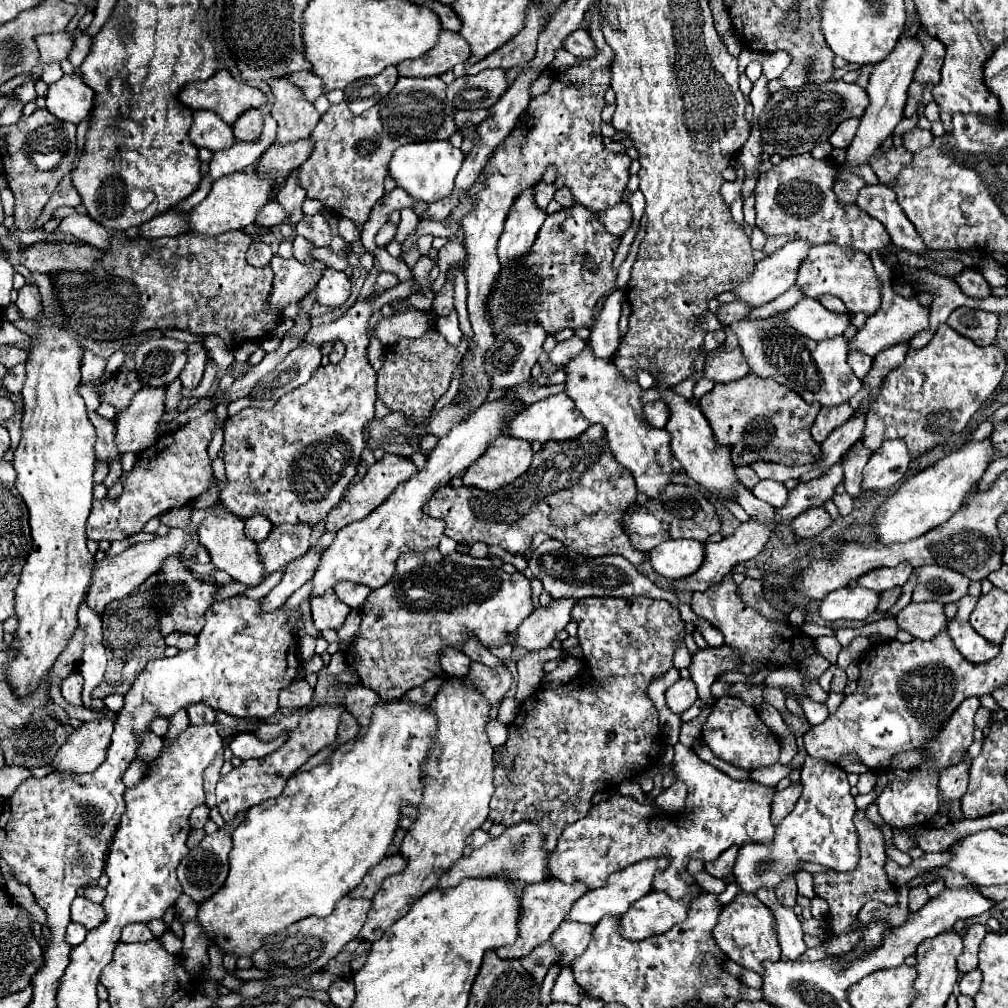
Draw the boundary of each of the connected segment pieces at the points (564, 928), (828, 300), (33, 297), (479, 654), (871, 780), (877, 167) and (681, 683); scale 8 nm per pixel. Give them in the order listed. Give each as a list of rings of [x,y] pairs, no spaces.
[[[564,921],[558,925],[558,929],[552,933],[550,941],[552,941],[552,947],[556,947],[556,951],[560,953],[560,965],[566,963],[570,965],[572,959],[580,957],[588,943],[590,943],[590,937],[592,937],[592,925],[584,925],[584,923],[578,923],[578,921]]]
[[[822,295],[822,297],[818,297],[818,301],[820,301],[826,309],[830,309],[830,311],[836,311],[836,313],[846,313],[846,307],[844,307],[844,303],[842,303],[838,297],[832,297],[832,295]]]
[[[24,285],[22,289],[18,289],[16,307],[20,309],[20,313],[22,313],[22,319],[24,319],[24,321],[34,323],[34,321],[36,321],[36,317],[38,317],[38,313],[40,313],[40,309],[42,309],[38,287],[28,287],[28,285]]]
[[[468,637],[462,645],[462,653],[466,653],[472,661],[480,661],[486,665],[500,665],[502,661],[498,657],[494,657],[476,637]]]
[[[866,771],[866,773],[860,775],[860,781],[858,781],[856,787],[858,787],[860,793],[870,793],[874,789],[874,785],[876,785],[876,773],[874,771]]]
[[[892,147],[890,151],[876,151],[876,155],[872,157],[870,167],[874,169],[878,181],[882,185],[888,185],[898,177],[898,173],[912,161],[912,153],[906,147]]]
[[[678,679],[672,687],[666,689],[668,709],[674,711],[676,715],[680,715],[682,711],[686,711],[696,699],[698,699],[696,685],[690,679]]]

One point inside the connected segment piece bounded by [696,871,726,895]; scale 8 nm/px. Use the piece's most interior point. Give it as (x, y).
(710, 884)

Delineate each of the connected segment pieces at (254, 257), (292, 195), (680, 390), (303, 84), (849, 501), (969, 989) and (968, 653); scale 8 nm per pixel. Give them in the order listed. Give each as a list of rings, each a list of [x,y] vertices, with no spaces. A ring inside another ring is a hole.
[[[254,241],[254,243],[250,245],[248,253],[246,253],[246,259],[248,259],[248,263],[250,263],[252,267],[266,267],[266,265],[270,265],[272,255],[274,255],[274,253],[272,253],[270,245],[260,243],[260,241]]]
[[[294,169],[294,171],[288,175],[288,179],[284,181],[284,187],[280,187],[276,199],[278,199],[278,203],[286,209],[288,221],[290,221],[292,225],[296,225],[296,223],[304,217],[304,213],[302,213],[302,203],[304,203],[304,199],[306,199],[306,191],[304,191],[302,185],[298,183],[298,169]]]
[[[688,378],[683,382],[679,383],[678,385],[673,386],[672,390],[675,393],[683,396],[684,398],[690,400],[693,398],[693,389],[697,381],[698,381],[697,379]]]
[[[304,71],[304,73],[292,73],[290,79],[294,79],[294,83],[300,89],[304,89],[304,95],[308,101],[314,103],[322,95],[322,79],[318,79],[318,75]]]
[[[842,493],[842,495],[834,495],[832,497],[836,507],[840,509],[840,515],[848,515],[852,509],[854,509],[854,499],[848,495],[848,493]]]
[[[976,969],[976,971],[970,971],[968,975],[964,975],[964,977],[960,979],[958,987],[960,987],[960,993],[962,993],[962,995],[974,997],[976,991],[980,989],[980,973],[978,973],[978,969]]]
[[[952,619],[948,623],[948,635],[954,641],[956,649],[970,661],[970,663],[984,663],[994,659],[1000,653],[998,645],[988,643],[982,635],[978,635],[970,623]]]

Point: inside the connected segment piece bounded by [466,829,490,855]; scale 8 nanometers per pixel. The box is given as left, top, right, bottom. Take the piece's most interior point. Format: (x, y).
(478, 838)

